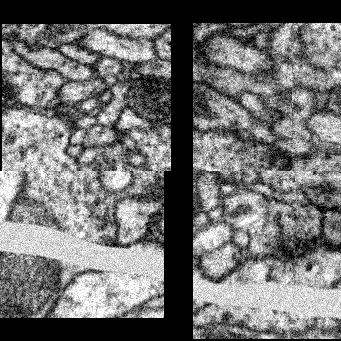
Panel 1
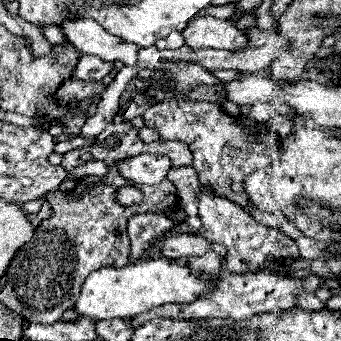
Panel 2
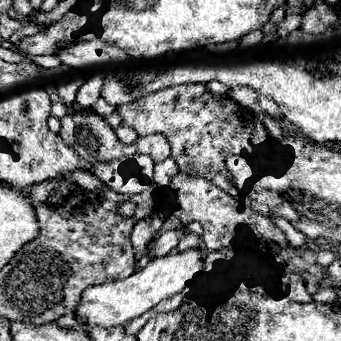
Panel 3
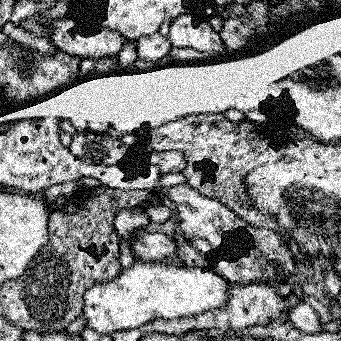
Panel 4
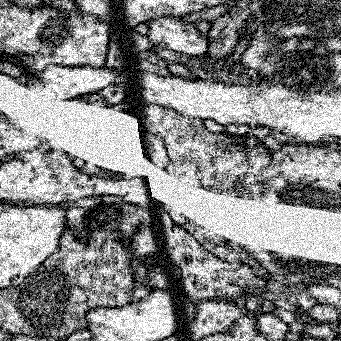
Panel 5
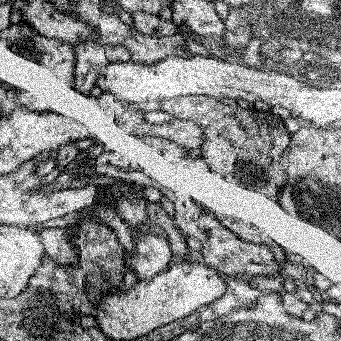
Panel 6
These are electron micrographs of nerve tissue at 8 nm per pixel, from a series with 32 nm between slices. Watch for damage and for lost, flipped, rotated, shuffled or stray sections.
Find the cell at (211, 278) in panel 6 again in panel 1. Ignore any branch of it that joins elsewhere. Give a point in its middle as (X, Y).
(93, 296)

